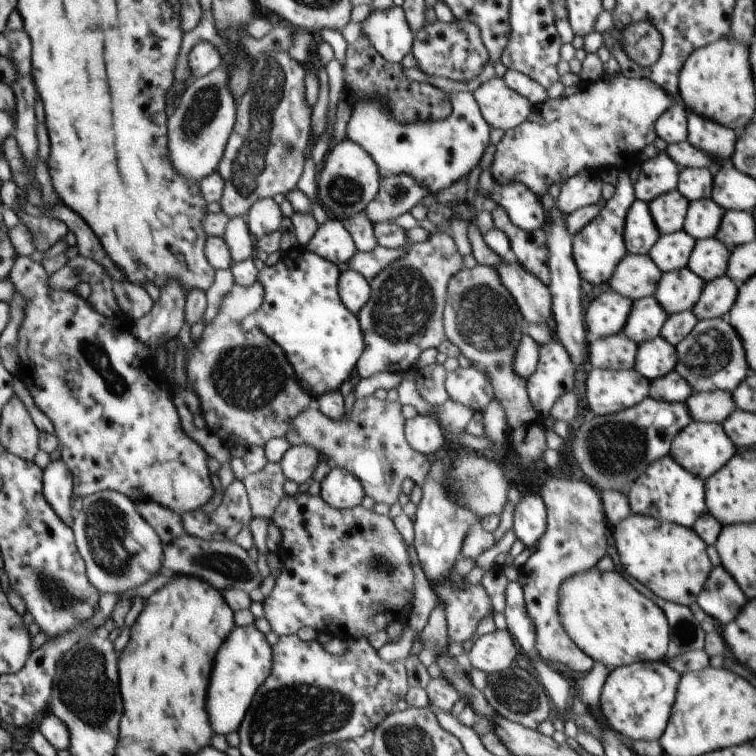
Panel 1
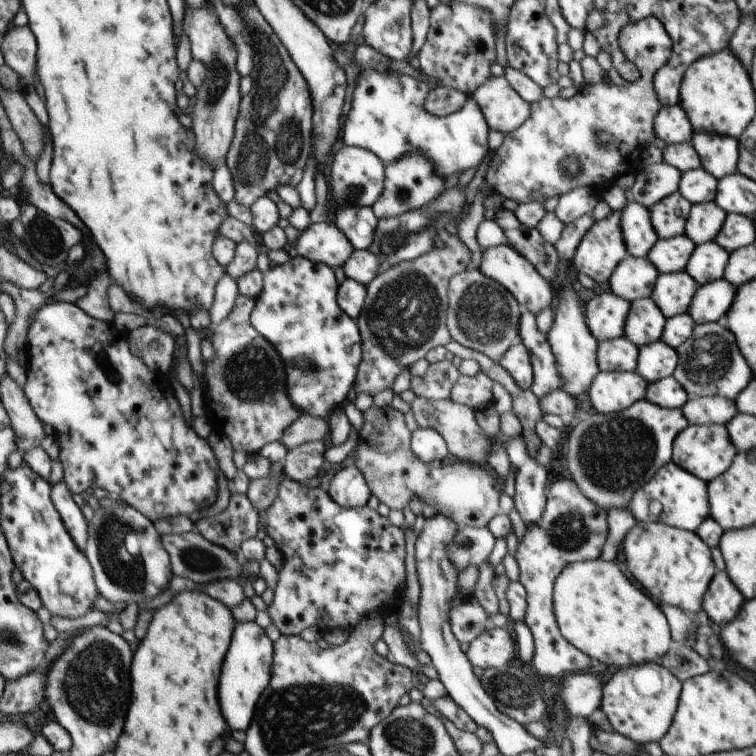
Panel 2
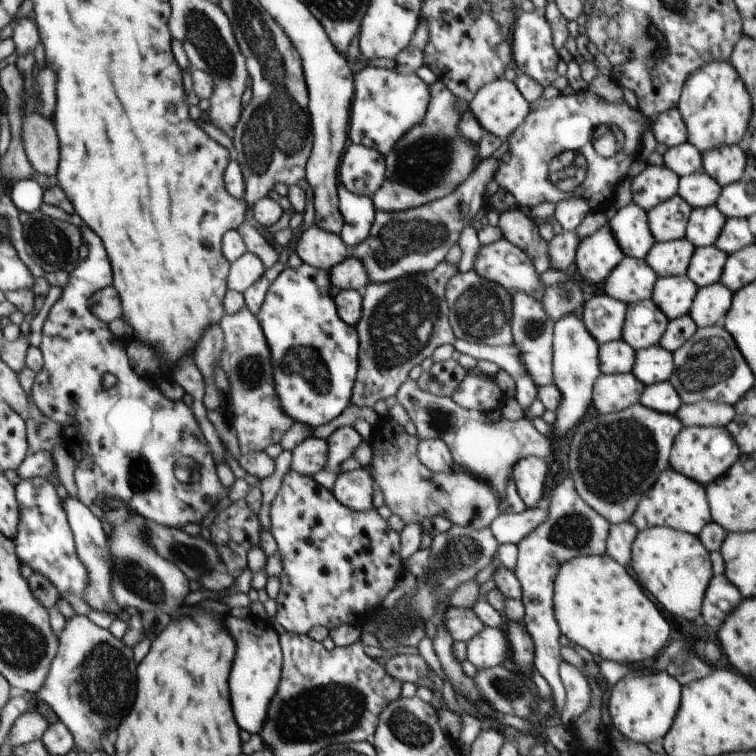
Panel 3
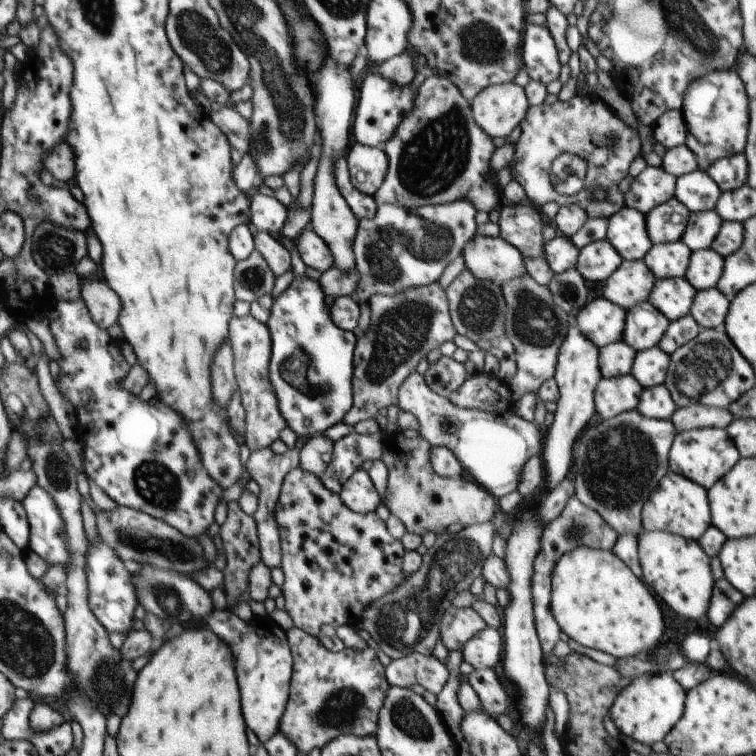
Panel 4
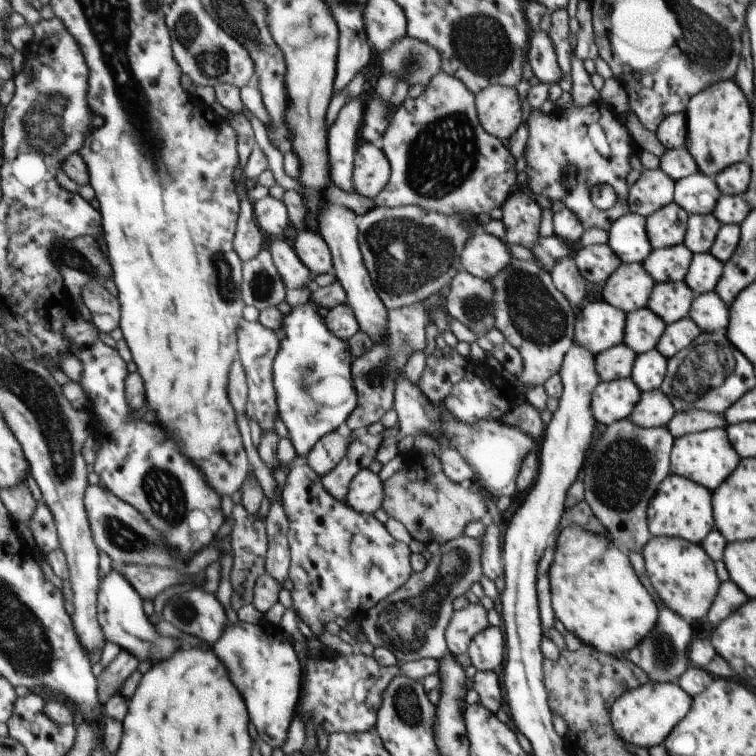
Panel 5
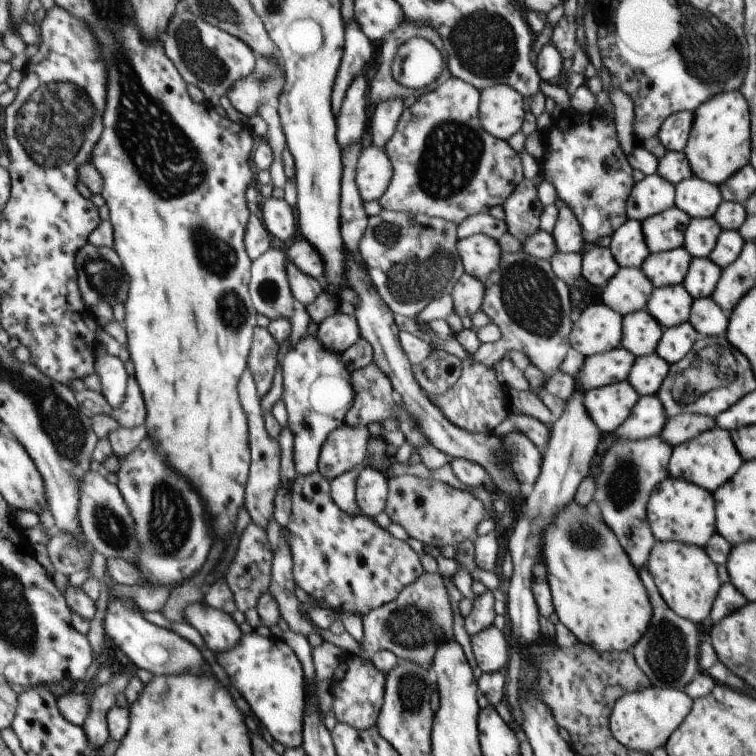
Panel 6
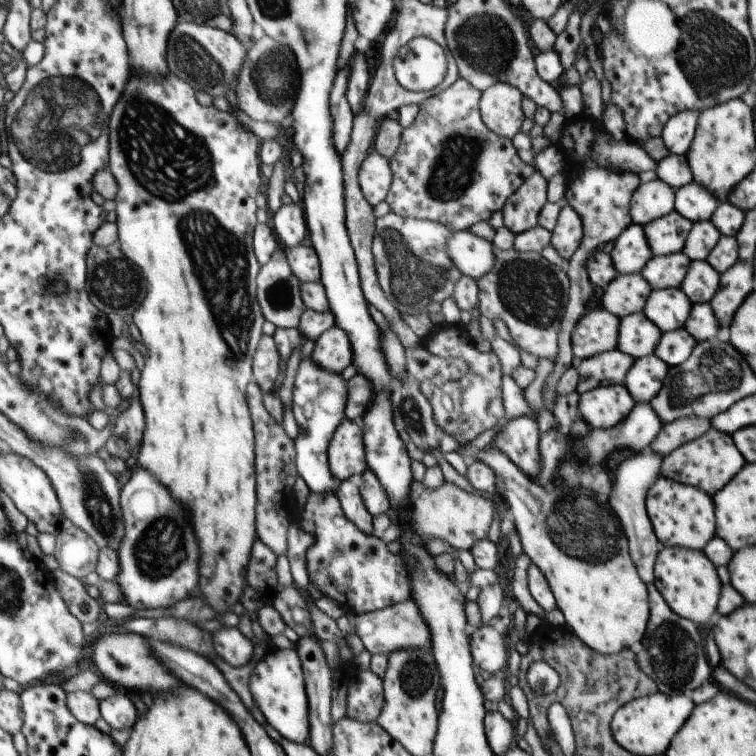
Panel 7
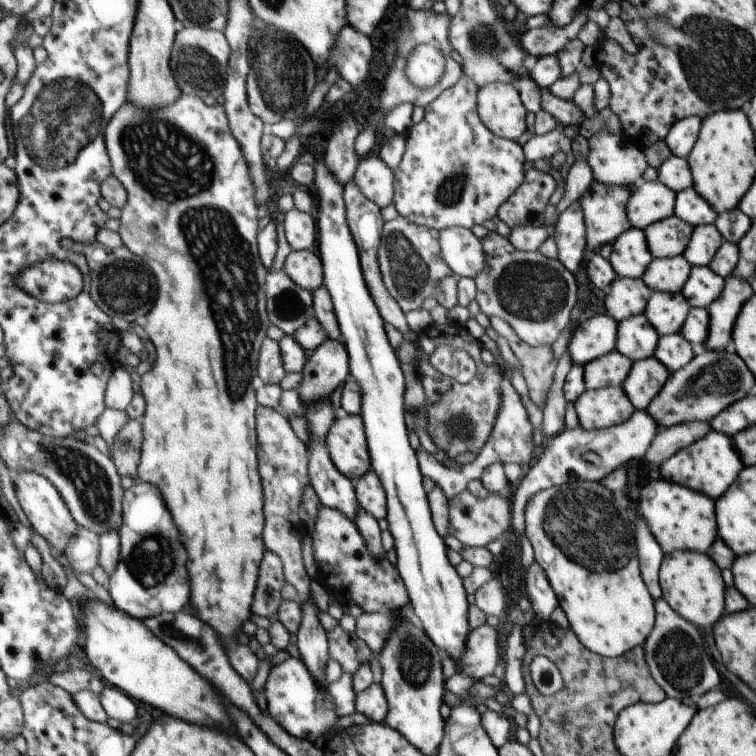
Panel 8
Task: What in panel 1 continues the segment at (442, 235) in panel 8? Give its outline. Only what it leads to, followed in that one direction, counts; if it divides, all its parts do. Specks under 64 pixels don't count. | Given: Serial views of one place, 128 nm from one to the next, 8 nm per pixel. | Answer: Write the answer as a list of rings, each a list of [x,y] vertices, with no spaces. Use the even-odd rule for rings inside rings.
[[[517,262],[495,267],[499,281],[517,302],[519,312],[527,325],[550,324],[553,319],[553,301],[549,288],[537,277],[523,269]]]

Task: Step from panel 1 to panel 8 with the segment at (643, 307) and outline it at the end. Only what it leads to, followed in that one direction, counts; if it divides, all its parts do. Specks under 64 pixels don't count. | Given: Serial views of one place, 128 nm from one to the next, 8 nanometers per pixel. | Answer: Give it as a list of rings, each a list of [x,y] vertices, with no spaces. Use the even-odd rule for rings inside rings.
[[[643,313],[621,319],[618,323],[617,350],[634,362],[654,355],[658,338]]]

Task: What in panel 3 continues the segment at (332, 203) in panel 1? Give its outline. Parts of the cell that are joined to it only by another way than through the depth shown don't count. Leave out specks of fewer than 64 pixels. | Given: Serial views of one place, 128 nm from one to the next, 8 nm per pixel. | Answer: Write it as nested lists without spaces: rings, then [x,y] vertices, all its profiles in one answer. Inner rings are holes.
[[[353,143],[344,148],[337,176],[345,190],[370,197],[381,186],[384,174],[384,157],[377,149]]]

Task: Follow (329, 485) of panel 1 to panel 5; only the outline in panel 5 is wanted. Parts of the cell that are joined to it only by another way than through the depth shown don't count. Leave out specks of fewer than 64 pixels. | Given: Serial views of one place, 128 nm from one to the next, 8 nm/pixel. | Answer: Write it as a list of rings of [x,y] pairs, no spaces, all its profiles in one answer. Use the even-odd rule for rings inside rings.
[[[362,469],[351,478],[344,503],[357,513],[371,515],[382,506],[381,498],[385,498],[385,494],[381,494],[379,478],[373,476],[373,472]]]

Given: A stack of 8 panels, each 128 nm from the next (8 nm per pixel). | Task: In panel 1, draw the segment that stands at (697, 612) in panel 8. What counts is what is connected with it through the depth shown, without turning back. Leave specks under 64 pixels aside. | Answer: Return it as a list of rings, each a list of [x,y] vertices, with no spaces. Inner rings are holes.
[[[630,513],[623,521],[612,526],[612,536],[619,566],[623,568],[629,578],[662,600],[685,607],[689,607],[691,602],[695,602],[697,594],[701,593],[711,571],[711,564],[705,554],[705,544],[701,542],[698,534],[691,527],[686,528],[682,525],[659,521],[653,517]]]

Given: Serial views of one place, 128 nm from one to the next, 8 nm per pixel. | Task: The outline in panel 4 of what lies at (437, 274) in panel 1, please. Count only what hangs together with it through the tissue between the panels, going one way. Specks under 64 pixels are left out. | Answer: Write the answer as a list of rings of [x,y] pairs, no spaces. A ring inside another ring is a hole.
[[[437,281],[395,296],[374,294],[369,298],[369,326],[363,336],[356,338],[353,349],[352,405],[342,420],[352,427],[367,418],[377,418],[380,408],[395,405],[398,388],[415,371],[419,360],[457,334],[450,320],[446,292],[439,288]]]

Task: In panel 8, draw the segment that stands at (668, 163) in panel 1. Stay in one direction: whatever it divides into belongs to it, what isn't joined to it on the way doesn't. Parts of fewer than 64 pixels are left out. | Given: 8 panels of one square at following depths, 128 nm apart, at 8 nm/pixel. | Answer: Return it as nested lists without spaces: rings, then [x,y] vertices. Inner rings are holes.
[[[641,180],[625,204],[627,222],[631,228],[644,229],[674,214],[677,194],[659,181]]]

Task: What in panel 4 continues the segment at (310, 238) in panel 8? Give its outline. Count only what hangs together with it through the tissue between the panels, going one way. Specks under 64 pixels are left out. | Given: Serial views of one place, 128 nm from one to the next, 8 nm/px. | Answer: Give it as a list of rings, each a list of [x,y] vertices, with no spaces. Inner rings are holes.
[[[255,191],[249,194],[248,199],[250,205],[248,224],[252,229],[267,233],[277,232],[283,226],[287,212],[282,202]]]

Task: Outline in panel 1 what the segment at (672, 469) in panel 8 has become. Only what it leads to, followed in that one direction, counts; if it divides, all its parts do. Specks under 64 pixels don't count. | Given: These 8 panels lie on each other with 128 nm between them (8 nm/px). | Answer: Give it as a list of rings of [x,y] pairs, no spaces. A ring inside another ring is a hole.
[[[693,421],[685,430],[678,433],[677,437],[670,445],[670,458],[686,469],[687,472],[693,474],[693,476],[701,477],[702,480],[706,480],[709,476],[712,476],[717,470],[723,467],[725,462],[729,461],[729,458],[733,456],[733,444],[731,440],[723,434],[721,430],[721,423],[703,423],[700,421]]]

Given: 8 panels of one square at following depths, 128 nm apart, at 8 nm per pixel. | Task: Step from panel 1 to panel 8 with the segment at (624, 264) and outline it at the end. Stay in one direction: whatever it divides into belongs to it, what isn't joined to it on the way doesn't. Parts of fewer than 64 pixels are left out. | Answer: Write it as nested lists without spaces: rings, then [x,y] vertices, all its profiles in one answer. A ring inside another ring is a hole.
[[[616,277],[605,291],[603,298],[605,313],[616,322],[641,314],[649,300],[651,290],[640,278]]]

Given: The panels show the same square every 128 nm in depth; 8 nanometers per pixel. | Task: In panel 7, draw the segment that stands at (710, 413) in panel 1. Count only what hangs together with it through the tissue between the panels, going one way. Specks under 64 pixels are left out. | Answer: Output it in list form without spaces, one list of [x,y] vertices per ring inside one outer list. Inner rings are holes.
[[[690,416],[689,418],[679,418],[670,423],[663,423],[662,430],[658,432],[657,438],[647,446],[648,450],[659,453],[659,456],[667,456],[675,448],[682,444],[690,443],[698,436],[710,430],[710,421],[703,417]]]

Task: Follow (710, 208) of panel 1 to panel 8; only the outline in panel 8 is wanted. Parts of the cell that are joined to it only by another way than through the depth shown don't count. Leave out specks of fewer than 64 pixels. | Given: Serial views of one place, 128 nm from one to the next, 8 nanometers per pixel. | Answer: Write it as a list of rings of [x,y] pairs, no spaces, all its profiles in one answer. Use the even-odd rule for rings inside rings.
[[[713,223],[698,225],[691,234],[691,244],[686,244],[687,252],[682,252],[682,255],[691,266],[708,266],[723,242],[716,225]]]

